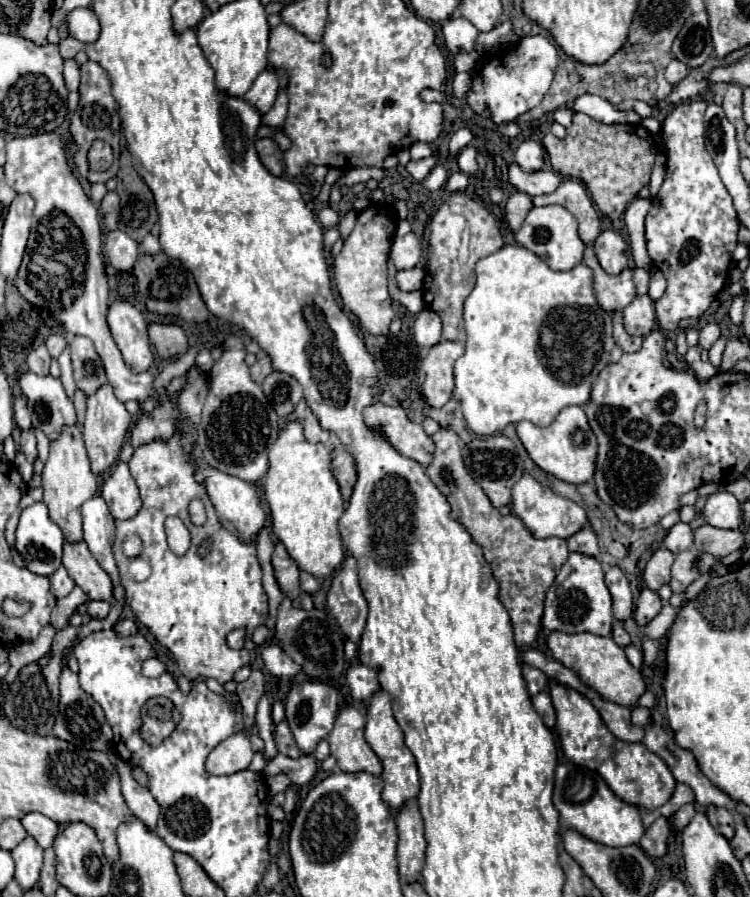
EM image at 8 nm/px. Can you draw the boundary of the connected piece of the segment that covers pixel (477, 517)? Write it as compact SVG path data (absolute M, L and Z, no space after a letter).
M440 428L432 436L432 440L436 444L434 462L426 468L426 474L432 480L432 484L436 484L436 488L448 498L454 518L458 518L458 522L462 522L468 528L474 542L478 542L484 548L486 562L490 562L494 578L500 584L500 602L512 618L516 646L520 650L522 646L532 646L542 630L546 592L570 554L566 548L566 540L562 538L538 540L526 530L526 526L522 526L522 520L518 516L514 514L502 516L500 510L492 506L484 490L474 482L474 478L468 476L460 454L458 436L450 428Z

